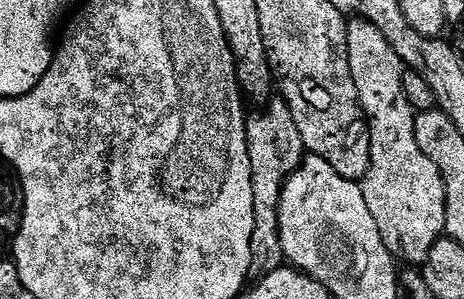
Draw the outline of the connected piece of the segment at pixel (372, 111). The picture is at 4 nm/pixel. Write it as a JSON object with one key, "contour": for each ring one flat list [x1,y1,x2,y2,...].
{"contour":[[351,18,347,22,346,32,352,81,356,81,358,100,370,126,370,164,366,178,361,180,364,201,368,201,368,210,376,220,376,229,380,229,380,237,384,237,384,245,388,245,395,260,403,264,406,262,406,265,421,265,426,262,428,253,432,253,432,245,443,238,446,230,446,182,440,169,416,141,416,113,412,105,408,105,408,97,404,94,404,64,396,49,388,45,384,33,380,33,376,25,364,18]]}

